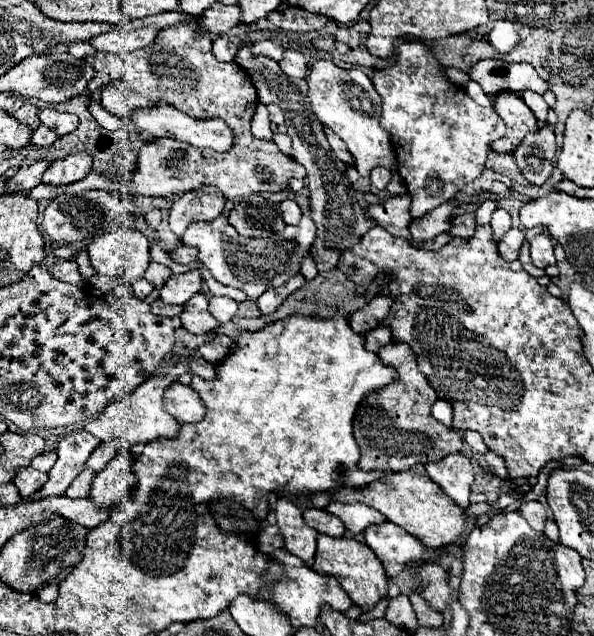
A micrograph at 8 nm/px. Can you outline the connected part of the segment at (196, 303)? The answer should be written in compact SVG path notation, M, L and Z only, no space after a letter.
M195 294L183 308L183 314L179 316L183 322L183 328L189 330L191 334L207 334L219 326L219 322L209 314L207 310L207 296L205 294Z

